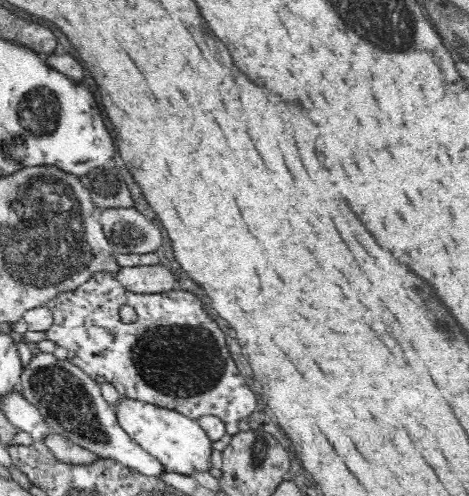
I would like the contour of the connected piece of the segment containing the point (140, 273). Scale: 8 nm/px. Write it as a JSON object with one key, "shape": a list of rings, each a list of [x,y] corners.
{"shape":[[[160,264],[138,266],[136,268],[120,268],[116,273],[118,281],[130,292],[139,294],[162,294],[174,290],[178,278]]]}

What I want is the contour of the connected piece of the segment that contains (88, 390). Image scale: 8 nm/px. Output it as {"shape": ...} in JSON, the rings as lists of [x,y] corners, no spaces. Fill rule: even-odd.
{"shape":[[[38,352],[32,354],[29,366],[23,368],[21,383],[18,389],[28,399],[43,416],[43,419],[49,425],[49,430],[62,435],[68,440],[86,448],[101,458],[118,461],[124,466],[136,469],[146,476],[159,477],[164,471],[164,465],[156,460],[149,452],[146,452],[118,423],[116,419],[116,409],[102,397],[100,385],[92,378],[89,378],[78,366],[71,364],[66,359],[58,359],[52,353]]]}

